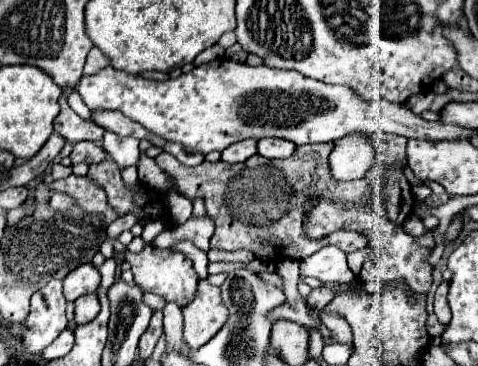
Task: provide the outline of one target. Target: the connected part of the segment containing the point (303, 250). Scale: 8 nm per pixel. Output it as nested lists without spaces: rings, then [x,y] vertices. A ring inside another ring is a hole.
[[[334,143],[300,145],[288,159],[264,159],[260,155],[250,157],[244,163],[200,163],[196,167],[182,165],[170,153],[158,155],[158,167],[170,173],[176,181],[176,191],[192,197],[204,197],[206,211],[216,223],[216,233],[210,239],[210,247],[224,251],[248,249],[258,259],[268,259],[272,263],[284,259],[304,259],[320,251],[324,245],[336,245],[344,253],[358,251],[366,247],[368,239],[360,233],[350,235],[328,235],[322,239],[308,239],[302,229],[302,217],[306,213],[304,199],[308,195],[338,199],[338,201],[364,201],[372,193],[372,185],[356,185],[358,181],[338,181],[330,175],[328,155]],[[222,201],[222,207],[220,207]]]

